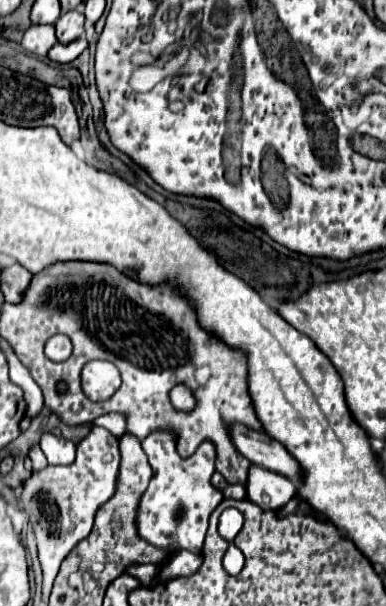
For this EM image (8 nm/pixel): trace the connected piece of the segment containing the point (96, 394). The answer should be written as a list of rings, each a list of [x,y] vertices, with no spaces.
[[[91,360],[81,370],[81,388],[93,402],[109,400],[121,386],[119,370],[105,360]]]

